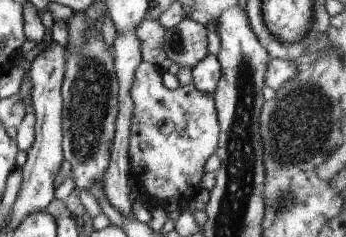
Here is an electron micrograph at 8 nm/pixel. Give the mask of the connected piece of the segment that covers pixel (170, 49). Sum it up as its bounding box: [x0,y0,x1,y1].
[163,17,208,68]

